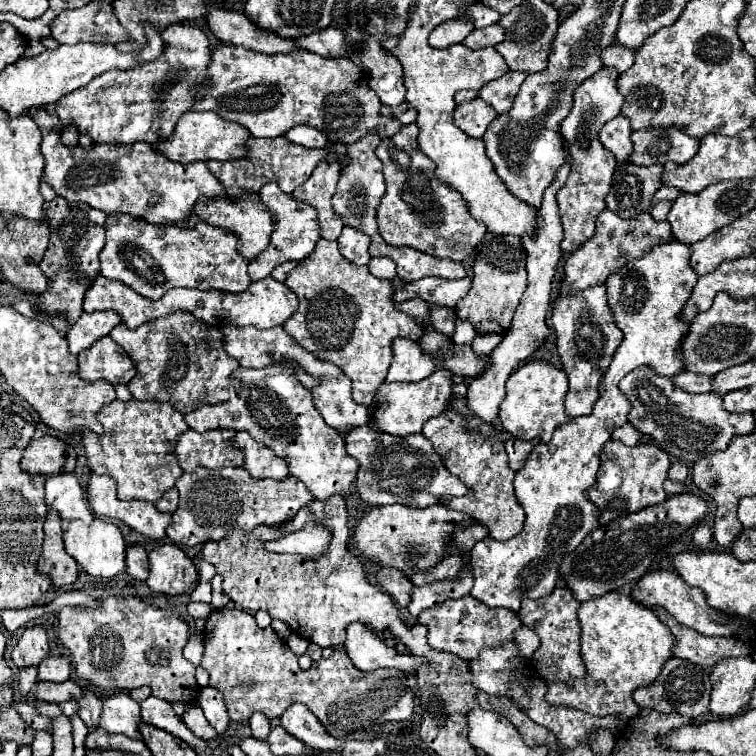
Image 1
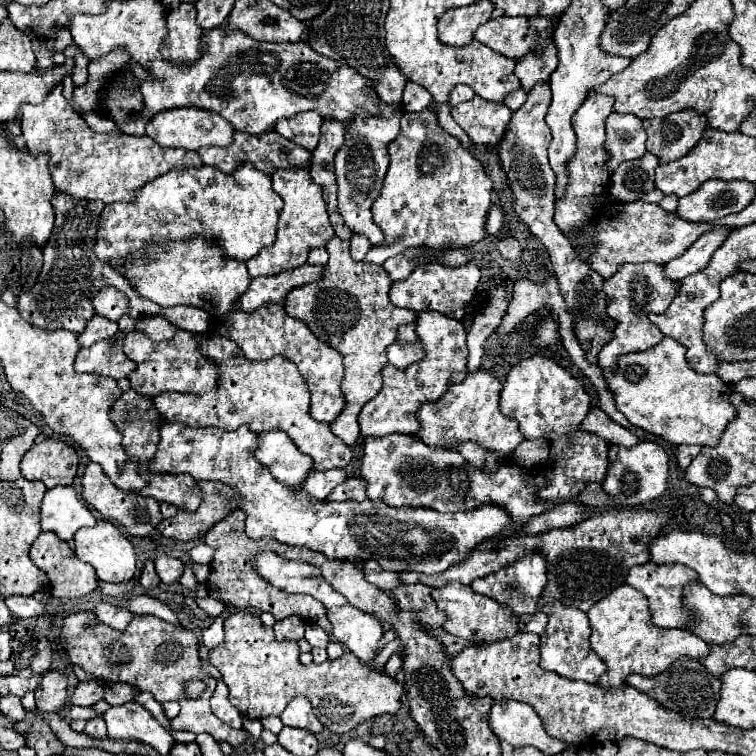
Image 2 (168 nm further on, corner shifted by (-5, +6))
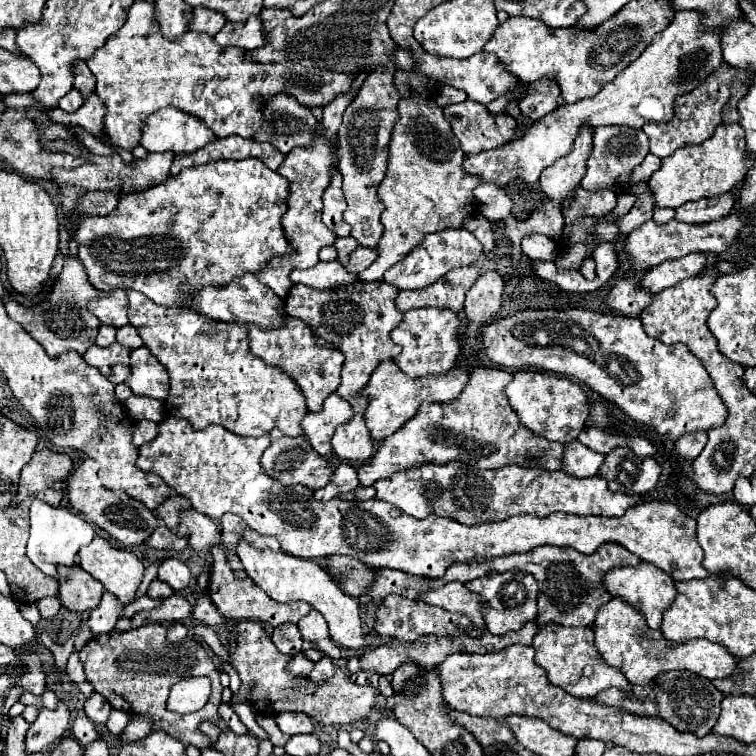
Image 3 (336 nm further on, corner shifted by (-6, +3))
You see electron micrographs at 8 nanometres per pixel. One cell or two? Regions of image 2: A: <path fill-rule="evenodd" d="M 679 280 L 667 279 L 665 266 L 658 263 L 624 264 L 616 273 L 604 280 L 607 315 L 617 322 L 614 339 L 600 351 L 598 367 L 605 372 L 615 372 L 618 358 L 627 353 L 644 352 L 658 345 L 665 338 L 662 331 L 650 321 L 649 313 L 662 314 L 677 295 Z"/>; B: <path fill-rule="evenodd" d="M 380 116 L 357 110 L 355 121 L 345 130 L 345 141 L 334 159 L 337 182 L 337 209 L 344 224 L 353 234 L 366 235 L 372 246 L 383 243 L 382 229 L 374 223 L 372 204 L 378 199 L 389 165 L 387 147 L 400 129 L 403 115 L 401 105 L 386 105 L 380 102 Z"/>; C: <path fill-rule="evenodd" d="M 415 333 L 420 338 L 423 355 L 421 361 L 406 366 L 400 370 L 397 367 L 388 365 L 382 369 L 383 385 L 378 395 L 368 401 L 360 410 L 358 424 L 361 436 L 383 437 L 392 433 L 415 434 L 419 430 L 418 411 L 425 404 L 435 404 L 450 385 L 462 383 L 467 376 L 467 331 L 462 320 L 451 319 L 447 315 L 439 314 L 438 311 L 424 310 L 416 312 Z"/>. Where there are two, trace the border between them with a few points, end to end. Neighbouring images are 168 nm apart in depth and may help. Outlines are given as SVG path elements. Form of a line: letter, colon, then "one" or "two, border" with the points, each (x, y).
A: one
B: one
C: one

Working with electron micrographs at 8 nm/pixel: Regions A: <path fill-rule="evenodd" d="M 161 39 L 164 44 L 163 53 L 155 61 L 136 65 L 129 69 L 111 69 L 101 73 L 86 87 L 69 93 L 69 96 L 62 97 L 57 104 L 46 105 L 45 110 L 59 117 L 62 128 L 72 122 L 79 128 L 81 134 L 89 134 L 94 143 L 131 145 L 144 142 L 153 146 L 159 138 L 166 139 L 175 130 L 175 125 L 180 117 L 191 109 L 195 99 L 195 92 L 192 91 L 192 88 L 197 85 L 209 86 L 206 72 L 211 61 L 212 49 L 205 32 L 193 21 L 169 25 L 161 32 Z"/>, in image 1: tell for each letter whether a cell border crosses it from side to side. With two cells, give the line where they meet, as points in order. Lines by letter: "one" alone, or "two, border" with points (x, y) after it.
A: one

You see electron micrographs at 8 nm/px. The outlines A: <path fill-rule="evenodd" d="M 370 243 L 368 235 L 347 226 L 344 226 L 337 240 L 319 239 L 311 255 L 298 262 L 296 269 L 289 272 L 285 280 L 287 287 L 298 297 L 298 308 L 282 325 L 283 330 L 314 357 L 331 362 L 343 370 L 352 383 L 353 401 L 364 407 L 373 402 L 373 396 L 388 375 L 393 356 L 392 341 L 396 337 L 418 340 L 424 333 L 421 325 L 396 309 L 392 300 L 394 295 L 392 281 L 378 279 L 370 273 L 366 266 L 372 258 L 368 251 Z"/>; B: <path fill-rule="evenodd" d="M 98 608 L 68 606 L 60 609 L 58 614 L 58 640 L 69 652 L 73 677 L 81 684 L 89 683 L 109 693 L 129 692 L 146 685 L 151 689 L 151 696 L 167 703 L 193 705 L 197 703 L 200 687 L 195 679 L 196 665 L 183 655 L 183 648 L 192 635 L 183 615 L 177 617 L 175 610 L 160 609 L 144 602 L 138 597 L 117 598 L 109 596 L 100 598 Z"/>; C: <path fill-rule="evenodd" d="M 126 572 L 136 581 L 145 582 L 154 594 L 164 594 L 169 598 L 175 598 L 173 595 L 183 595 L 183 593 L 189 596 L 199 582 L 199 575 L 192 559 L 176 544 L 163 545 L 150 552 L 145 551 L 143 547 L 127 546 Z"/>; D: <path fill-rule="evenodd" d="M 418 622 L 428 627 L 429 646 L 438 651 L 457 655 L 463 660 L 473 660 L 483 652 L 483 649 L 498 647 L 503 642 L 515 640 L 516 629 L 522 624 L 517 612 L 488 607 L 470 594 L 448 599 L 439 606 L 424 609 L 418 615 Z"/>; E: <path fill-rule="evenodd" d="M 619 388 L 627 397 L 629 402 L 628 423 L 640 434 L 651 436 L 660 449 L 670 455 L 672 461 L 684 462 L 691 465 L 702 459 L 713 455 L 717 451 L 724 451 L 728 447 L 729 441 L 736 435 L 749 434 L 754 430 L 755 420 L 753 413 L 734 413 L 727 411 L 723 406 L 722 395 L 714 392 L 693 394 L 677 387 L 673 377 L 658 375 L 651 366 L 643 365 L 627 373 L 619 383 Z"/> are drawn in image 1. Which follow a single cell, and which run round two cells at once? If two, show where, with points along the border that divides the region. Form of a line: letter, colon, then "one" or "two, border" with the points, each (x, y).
A: two, border (337, 240), (337, 248), (342, 256), (350, 263), (365, 266)
B: one
C: two, border (148, 552), (148, 577), (143, 581)
D: one
E: one

